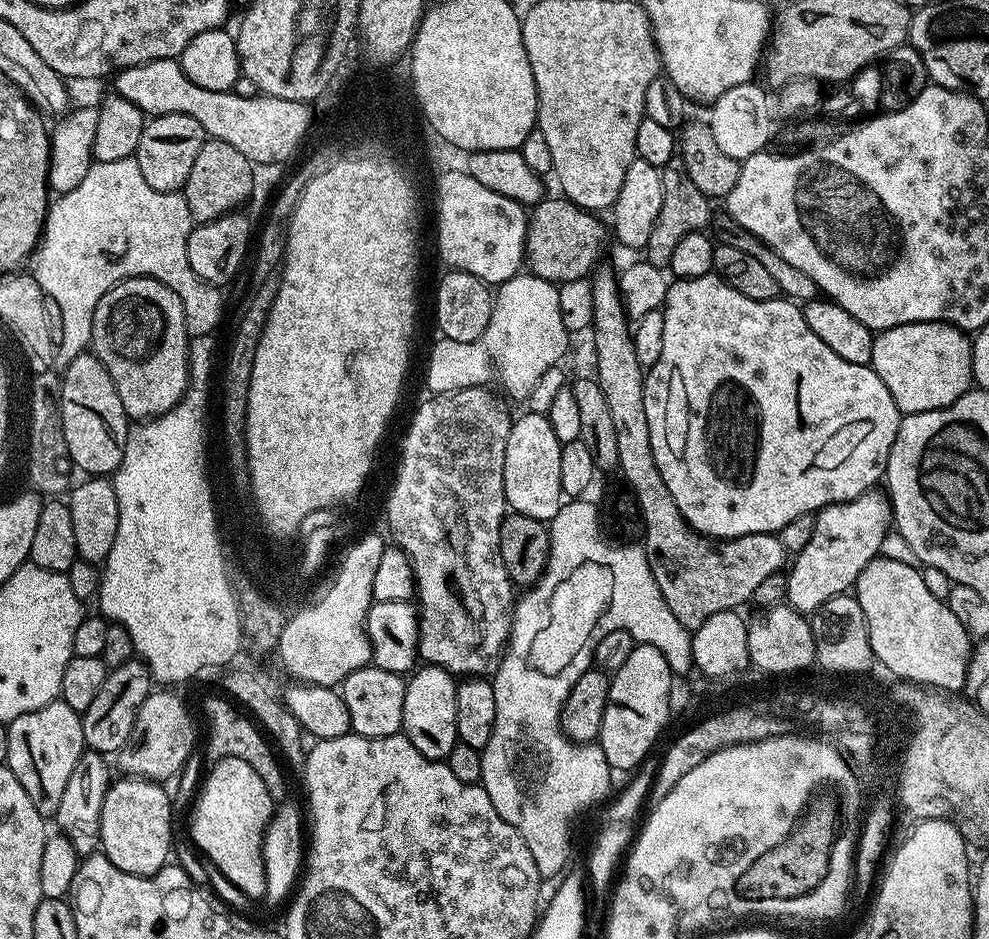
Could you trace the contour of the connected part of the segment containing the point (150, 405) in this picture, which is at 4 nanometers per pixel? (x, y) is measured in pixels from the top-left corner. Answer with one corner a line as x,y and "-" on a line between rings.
125,280
111,288
98,302
92,323
91,351
106,366
132,422
166,414
188,389
188,353
172,352
167,344
167,328
172,324
171,314
164,312
168,304
164,300
152,301
147,286
144,282

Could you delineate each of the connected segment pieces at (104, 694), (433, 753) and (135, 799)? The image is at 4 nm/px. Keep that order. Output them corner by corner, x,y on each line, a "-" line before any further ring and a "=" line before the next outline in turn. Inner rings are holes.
133,658
122,666
111,669
106,682
102,682
102,690
98,690
90,710
82,713
85,749
101,754
119,753
120,749
127,745
130,734
134,730
134,722
138,718
138,710
142,702
146,702
152,691
154,691
154,681
143,660
=
433,664
417,667
407,677
402,702
402,732
409,742
426,758
447,761
458,743
454,722
454,698
456,697
457,677
445,668
=
139,776
113,779
102,802
100,819
100,848
104,855
135,876
155,876
169,863
168,851
172,846
172,800
155,780

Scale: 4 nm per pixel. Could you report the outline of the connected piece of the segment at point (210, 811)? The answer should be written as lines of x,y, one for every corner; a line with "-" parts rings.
227,756
211,766
194,800
191,843
208,855
207,863
216,867
242,895
259,901
266,890
263,840
274,813
272,795
266,790
266,782
254,774
254,766
242,762
242,758

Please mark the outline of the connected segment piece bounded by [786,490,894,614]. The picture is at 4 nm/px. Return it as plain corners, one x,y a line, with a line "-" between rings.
873,490
841,504
828,504
815,513
816,522
813,537
810,538
810,542
806,543
802,551
795,553
786,572
788,578
786,603
789,608
805,614
816,613
824,603
829,602
836,595
847,593
855,585
858,574
862,574
862,570
866,570
868,563
881,555
882,540
886,538
893,527
894,521
892,506
887,495
880,493
879,496
878,493
879,491

